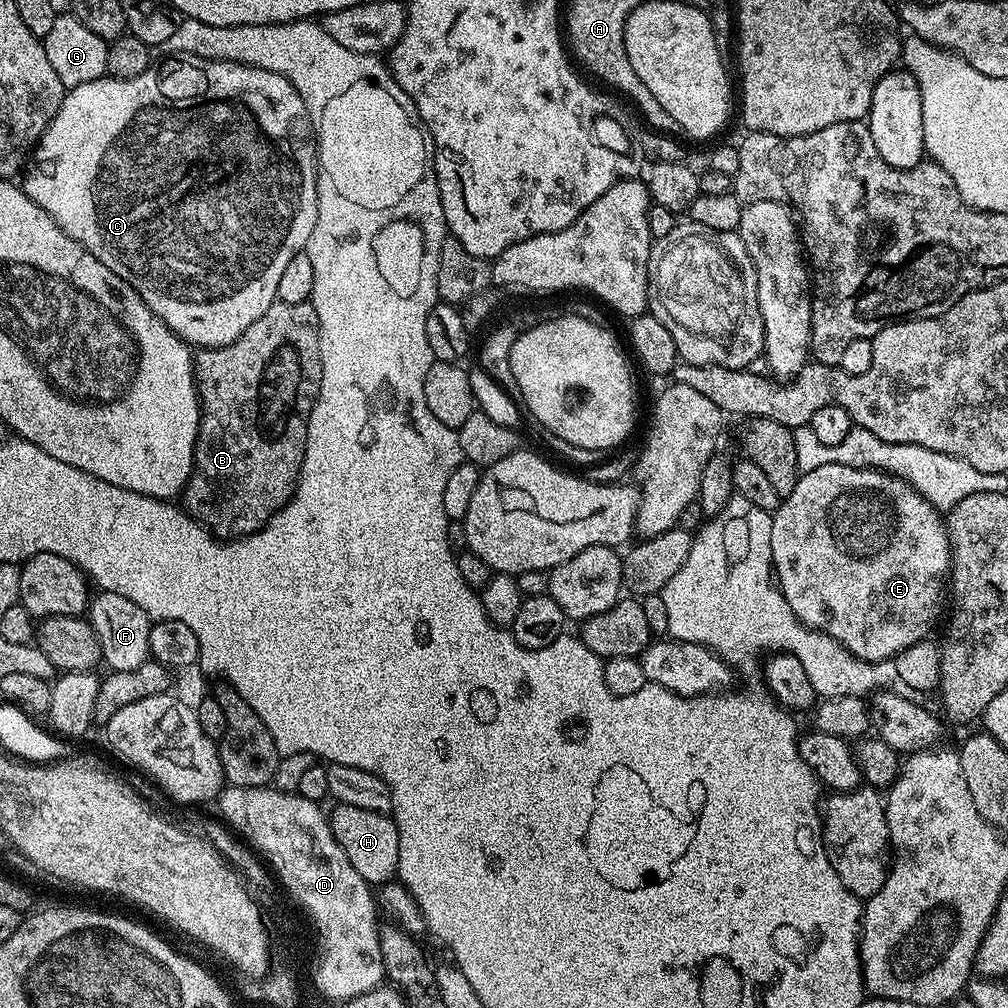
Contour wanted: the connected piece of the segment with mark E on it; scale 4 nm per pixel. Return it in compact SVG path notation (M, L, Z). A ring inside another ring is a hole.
M841 464L818 466L818 470L803 473L800 481L790 490L788 496L780 501L779 508L771 513L770 550L775 579L778 581L780 593L786 598L790 610L807 628L834 638L850 654L863 660L873 662L891 661L900 652L914 646L920 641L927 641L928 631L936 624L940 611L946 608L946 577L952 566L952 544L948 540L948 529L941 513L926 498L922 498L905 480L892 476L889 472L875 472L872 468L855 468Z

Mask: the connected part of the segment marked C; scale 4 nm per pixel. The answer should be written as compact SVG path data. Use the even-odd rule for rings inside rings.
M183 54L164 58L164 61L160 65L158 64L149 66L142 74L138 74L138 78L130 78L129 80L105 78L94 82L82 82L82 86L67 89L64 93L62 106L58 106L58 114L54 114L50 126L41 134L40 143L36 145L27 161L22 187L35 204L42 206L42 210L46 210L46 214L50 214L50 218L54 218L54 222L67 236L74 238L74 242L78 242L86 250L90 250L90 254L94 254L94 258L98 258L98 262L102 262L102 266L110 266L110 270L114 270L114 274L118 274L118 278L122 278L127 284L134 286L134 290L140 295L142 302L146 302L146 306L150 306L152 313L175 336L180 337L185 344L195 346L197 349L221 348L237 340L246 330L246 326L254 326L254 322L258 322L258 318L262 318L262 314L266 314L266 310L270 310L270 306L277 301L278 282L281 280L282 273L285 272L290 258L294 258L294 254L307 249L308 239L314 230L314 222L318 222L318 194L321 191L318 187L318 157L314 129L312 120L308 117L306 102L302 102L298 90L294 90L294 86L290 86L290 82L286 82L286 78L282 78L282 74L274 74L270 70L262 70L261 68L252 68L249 64L235 64L229 60L207 60Z

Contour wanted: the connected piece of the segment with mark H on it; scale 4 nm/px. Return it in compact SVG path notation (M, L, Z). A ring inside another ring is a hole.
M337 803L334 808L330 812L332 833L338 846L342 846L346 858L350 858L350 866L362 874L369 886L395 881L398 870L398 830L391 815L341 803Z

